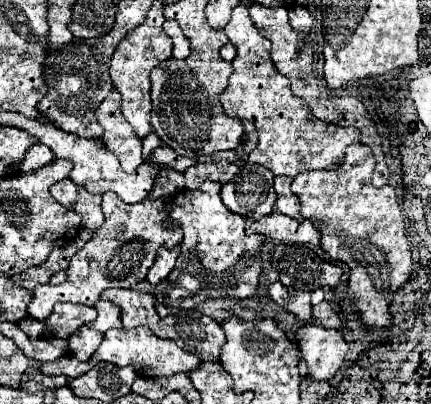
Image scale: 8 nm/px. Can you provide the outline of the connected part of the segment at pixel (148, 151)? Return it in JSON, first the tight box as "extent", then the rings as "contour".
{"extent":[143,134,163,162],"contour":[[[151,134],[147,136],[147,140],[143,140],[143,160],[145,162],[151,162],[151,156],[153,156],[153,150],[157,150],[163,142],[159,140],[157,134]]]}

